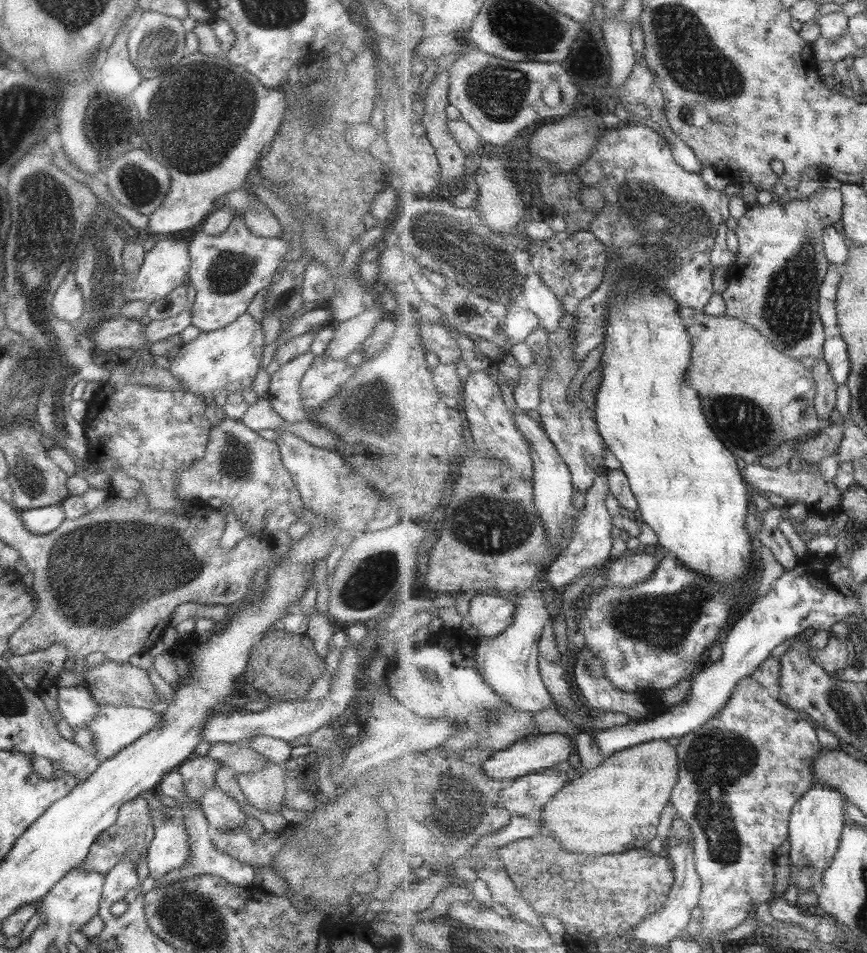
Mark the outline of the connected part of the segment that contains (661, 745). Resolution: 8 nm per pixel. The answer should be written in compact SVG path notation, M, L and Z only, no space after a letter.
M654 740L626 748L607 756L595 769L583 769L578 779L566 784L543 810L531 817L535 816L542 822L541 834L554 836L554 845L583 856L619 854L626 850L641 849L641 846L657 836L663 808L667 802L671 802L672 792L678 784L679 764L678 748L667 740Z

